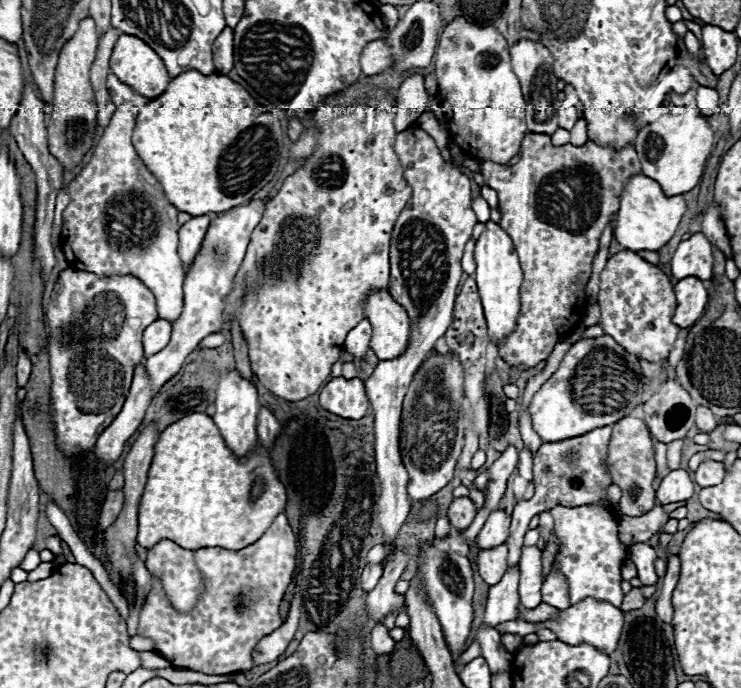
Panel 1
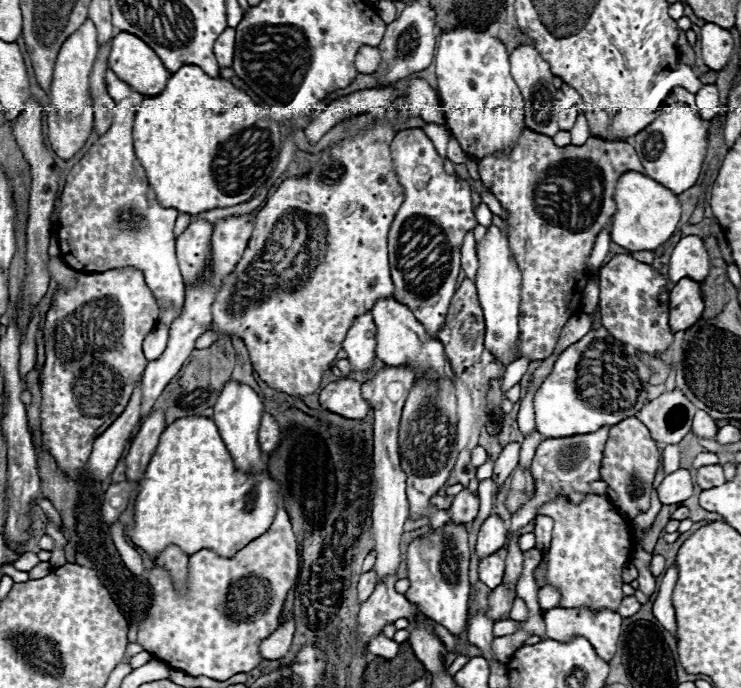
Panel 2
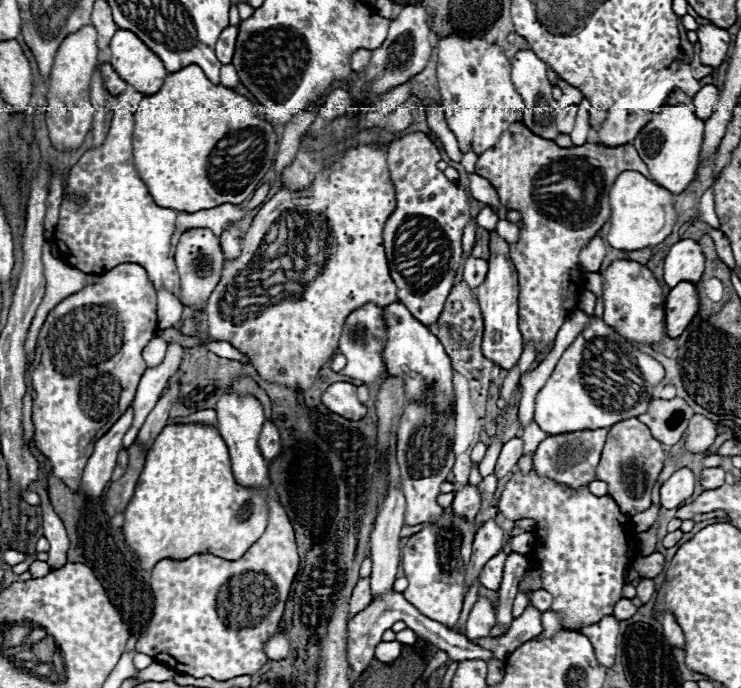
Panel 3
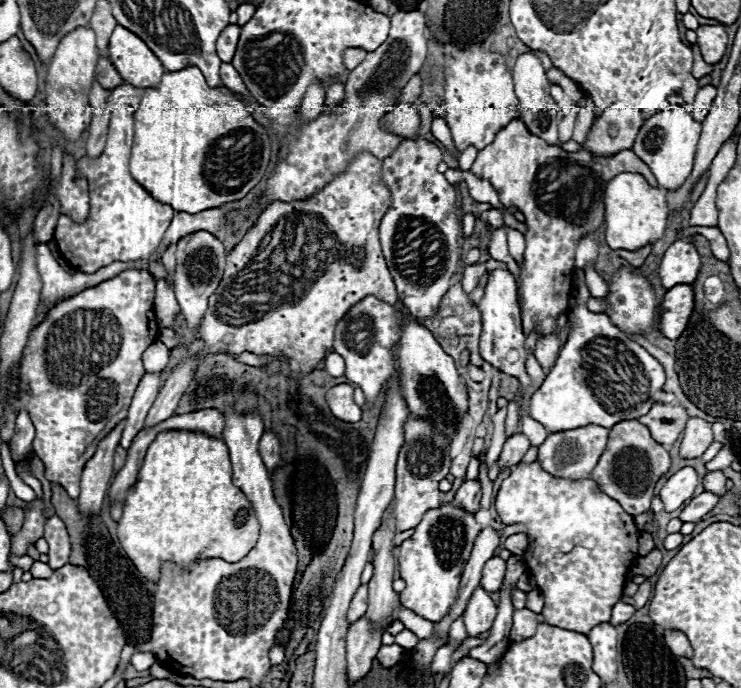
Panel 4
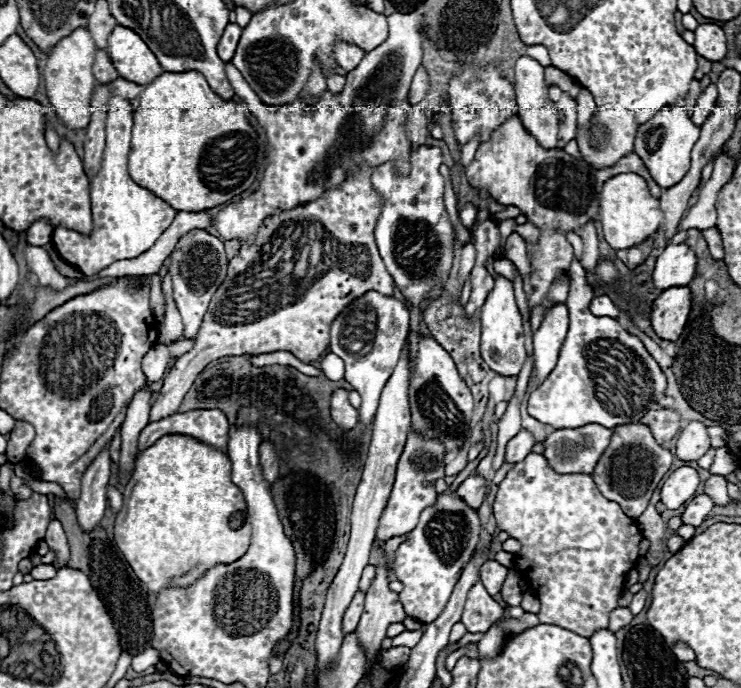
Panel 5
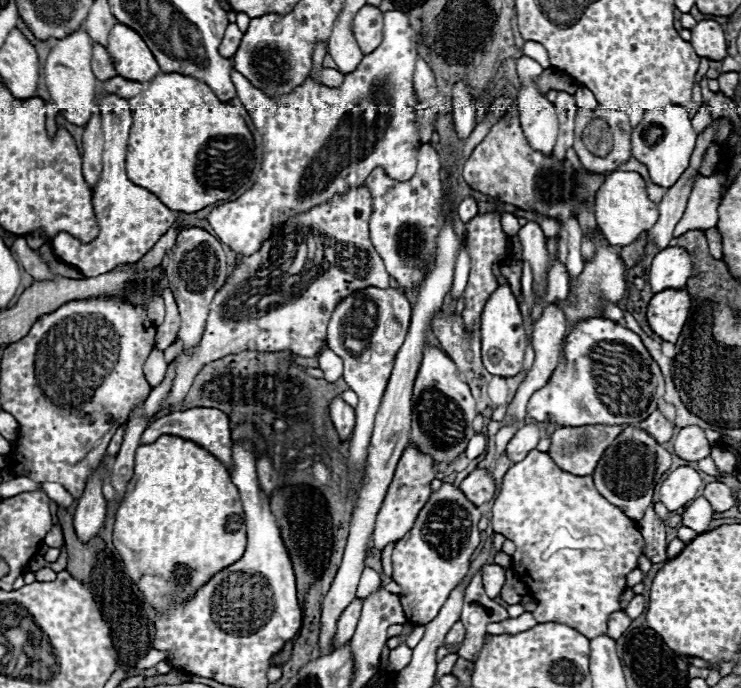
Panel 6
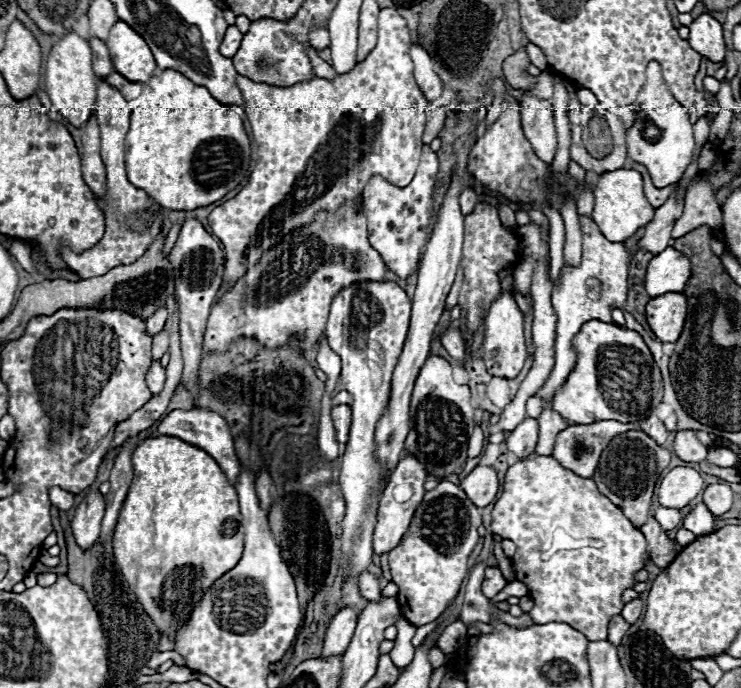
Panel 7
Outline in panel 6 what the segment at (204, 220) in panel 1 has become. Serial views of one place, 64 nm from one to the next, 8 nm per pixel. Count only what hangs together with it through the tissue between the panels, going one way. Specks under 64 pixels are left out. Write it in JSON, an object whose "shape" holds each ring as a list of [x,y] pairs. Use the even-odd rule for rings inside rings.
{"shape":[[[196,226],[182,230],[174,244],[174,250],[170,252],[166,276],[170,280],[170,288],[174,292],[174,298],[178,302],[178,310],[180,310],[180,318],[182,318],[180,340],[184,342],[184,352],[188,352],[200,342],[200,336],[202,336],[204,324],[206,324],[206,316],[208,316],[208,304],[212,302],[214,294],[224,286],[224,282],[228,278],[226,254],[224,254],[220,240]]]}

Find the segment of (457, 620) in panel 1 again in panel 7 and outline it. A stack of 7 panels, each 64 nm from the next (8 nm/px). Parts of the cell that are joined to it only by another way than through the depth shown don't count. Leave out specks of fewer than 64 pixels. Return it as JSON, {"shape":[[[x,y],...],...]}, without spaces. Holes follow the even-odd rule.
{"shape":[[[442,480],[434,490],[426,492],[420,508],[416,510],[412,524],[408,528],[408,532],[402,536],[400,544],[390,550],[390,572],[392,572],[392,582],[400,588],[398,594],[398,602],[400,602],[400,610],[402,616],[414,624],[414,626],[424,626],[434,622],[448,606],[450,600],[454,600],[454,596],[460,590],[462,580],[468,576],[468,556],[474,550],[474,546],[478,544],[478,526],[482,524],[482,516],[478,512],[478,508],[466,498],[464,490],[458,484],[446,482]]]}

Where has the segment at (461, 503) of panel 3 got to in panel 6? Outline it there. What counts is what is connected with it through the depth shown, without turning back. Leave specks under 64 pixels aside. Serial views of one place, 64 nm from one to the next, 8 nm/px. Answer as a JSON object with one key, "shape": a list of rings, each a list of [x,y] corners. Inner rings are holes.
{"shape":[[[476,468],[474,472],[468,474],[468,478],[462,480],[462,484],[458,488],[464,492],[464,496],[474,506],[482,506],[484,502],[488,502],[494,496],[494,478],[488,476],[486,470]]]}

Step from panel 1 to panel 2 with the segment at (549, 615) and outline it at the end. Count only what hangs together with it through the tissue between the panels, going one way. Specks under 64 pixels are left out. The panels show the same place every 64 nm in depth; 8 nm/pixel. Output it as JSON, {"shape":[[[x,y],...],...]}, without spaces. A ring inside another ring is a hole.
{"shape":[[[516,598],[516,600],[514,600],[510,618],[512,618],[512,620],[518,620],[518,622],[524,622],[524,620],[528,618],[528,608],[526,608],[526,604],[522,602],[522,598]]]}

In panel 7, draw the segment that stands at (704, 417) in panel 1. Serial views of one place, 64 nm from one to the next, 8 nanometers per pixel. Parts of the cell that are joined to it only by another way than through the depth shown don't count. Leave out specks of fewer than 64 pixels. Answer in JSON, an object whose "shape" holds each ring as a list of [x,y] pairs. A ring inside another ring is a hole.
{"shape":[[[680,430],[676,432],[674,452],[686,462],[702,462],[708,456],[708,446],[698,440],[696,430]]]}

